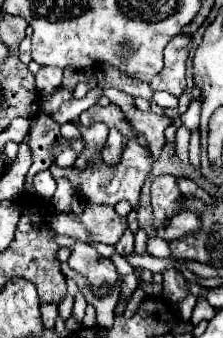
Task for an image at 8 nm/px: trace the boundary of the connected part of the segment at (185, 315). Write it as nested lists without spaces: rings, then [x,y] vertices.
[[[190,294],[177,304],[179,318],[183,322],[190,322],[192,311],[196,305],[197,297]]]

